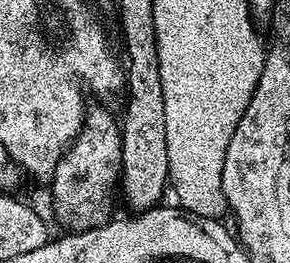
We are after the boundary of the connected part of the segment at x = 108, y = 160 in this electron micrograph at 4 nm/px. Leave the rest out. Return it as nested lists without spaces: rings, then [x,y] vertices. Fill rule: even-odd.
[[[90,105],[81,121],[81,130],[74,136],[59,164],[55,164],[51,185],[57,206],[101,206],[115,190],[121,173],[121,128],[101,106]]]

